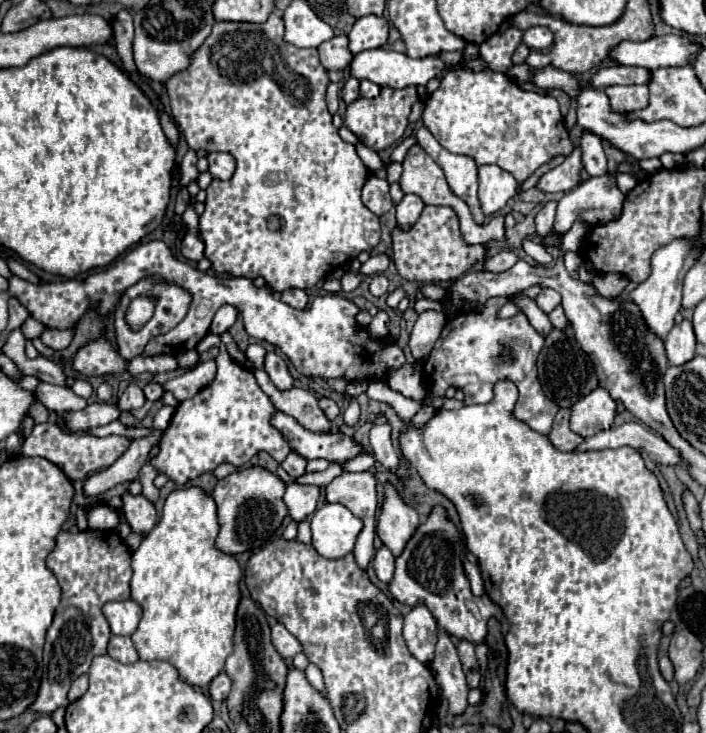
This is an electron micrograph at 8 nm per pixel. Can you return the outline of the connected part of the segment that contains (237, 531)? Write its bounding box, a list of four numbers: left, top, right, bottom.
[212,466,288,554]

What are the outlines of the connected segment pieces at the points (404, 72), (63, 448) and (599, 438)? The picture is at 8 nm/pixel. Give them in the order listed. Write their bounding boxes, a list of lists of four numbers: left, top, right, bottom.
[[350,48,444,88],[22,422,130,480],[576,422,680,464]]

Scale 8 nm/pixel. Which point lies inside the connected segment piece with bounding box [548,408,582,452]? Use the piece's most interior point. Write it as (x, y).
(562, 438)

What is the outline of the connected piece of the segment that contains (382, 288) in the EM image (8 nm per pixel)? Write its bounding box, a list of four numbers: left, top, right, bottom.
[369,274,389,297]

